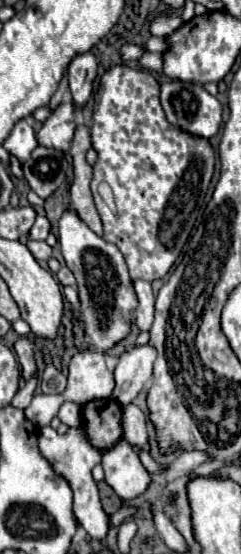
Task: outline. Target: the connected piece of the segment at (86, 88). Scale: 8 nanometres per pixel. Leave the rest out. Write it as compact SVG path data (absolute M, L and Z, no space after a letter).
M93 53L77 55L69 65L69 89L73 93L75 109L83 109L93 93L93 81L97 77L97 59Z

